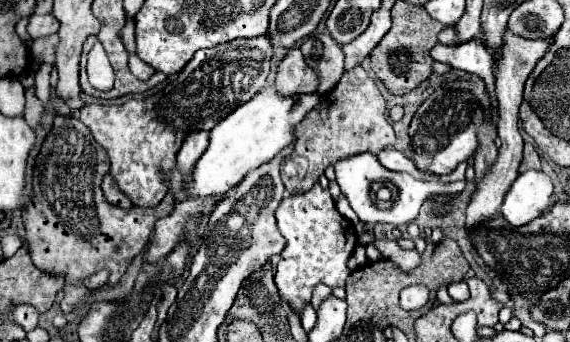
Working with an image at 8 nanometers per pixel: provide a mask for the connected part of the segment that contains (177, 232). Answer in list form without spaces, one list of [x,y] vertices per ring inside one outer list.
[[[189,198],[185,202],[175,204],[173,212],[155,224],[155,234],[147,246],[145,262],[155,264],[161,258],[165,258],[167,252],[173,248],[173,244],[177,244],[177,236],[181,236],[181,224],[185,224],[185,216],[193,214],[193,212],[209,214],[217,200],[221,200],[221,198],[205,198],[205,200],[203,198]]]

